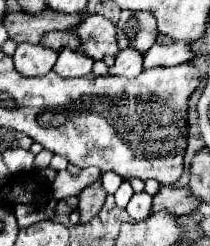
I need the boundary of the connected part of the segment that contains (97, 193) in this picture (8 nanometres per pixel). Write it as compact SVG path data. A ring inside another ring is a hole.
M101 179L91 183L89 187L85 187L79 195L79 213L81 213L81 223L89 223L103 207L105 203L105 189L101 185Z

